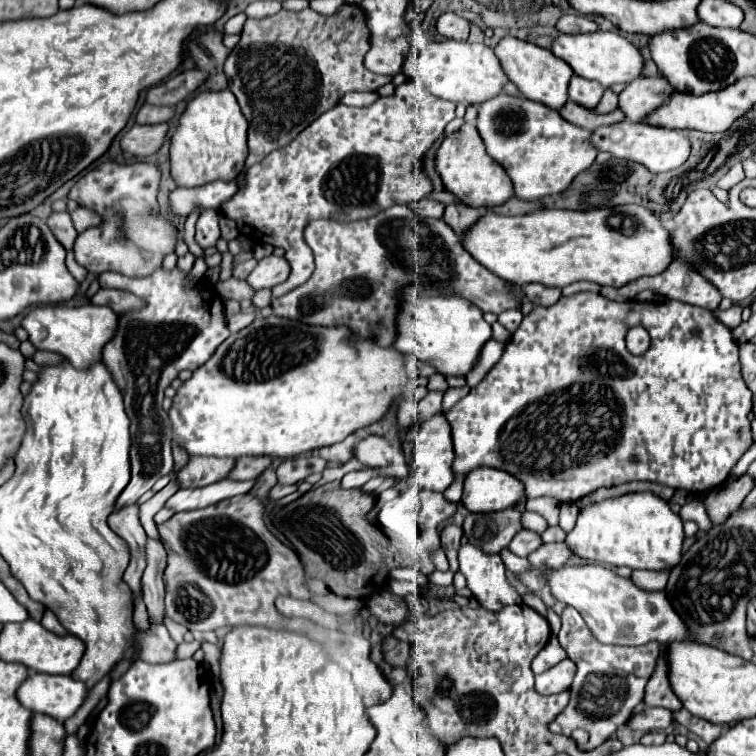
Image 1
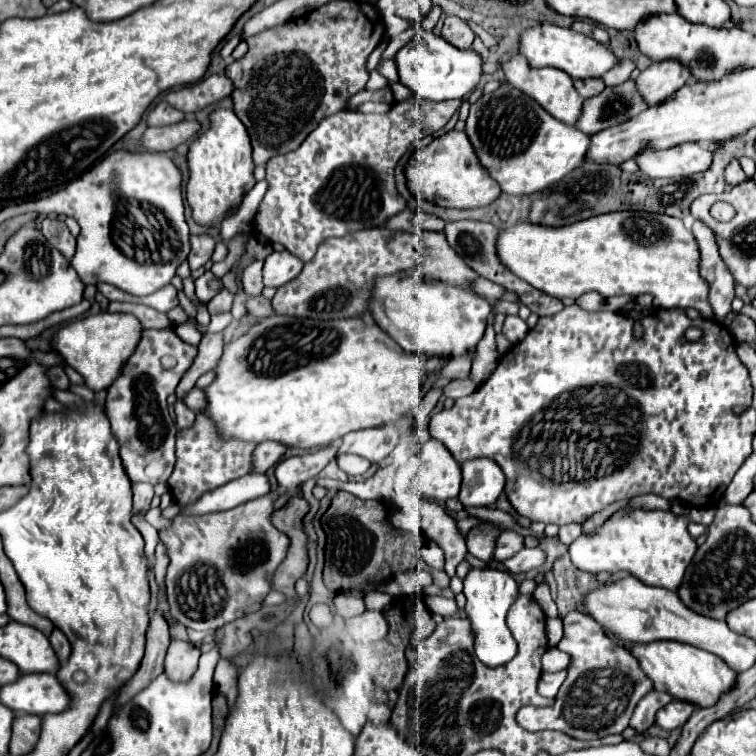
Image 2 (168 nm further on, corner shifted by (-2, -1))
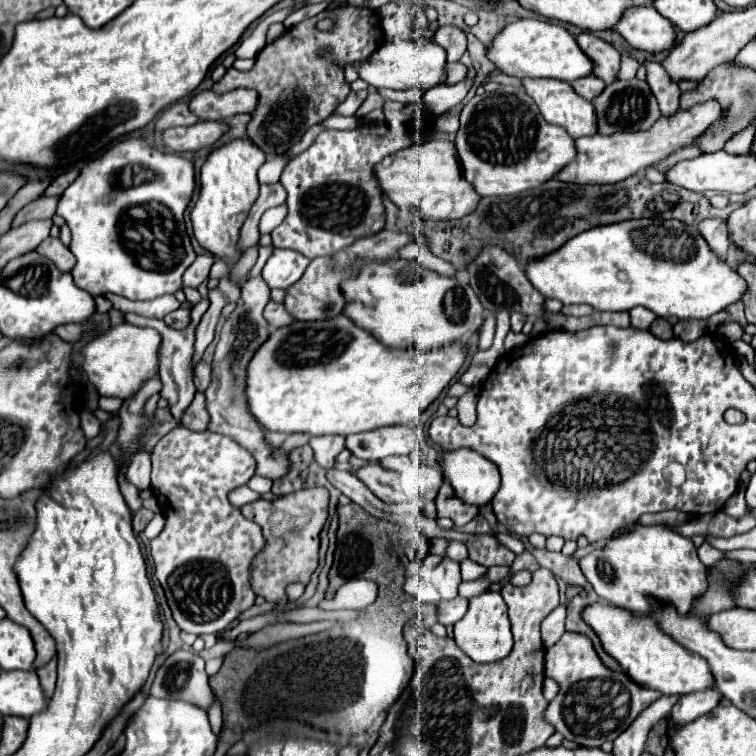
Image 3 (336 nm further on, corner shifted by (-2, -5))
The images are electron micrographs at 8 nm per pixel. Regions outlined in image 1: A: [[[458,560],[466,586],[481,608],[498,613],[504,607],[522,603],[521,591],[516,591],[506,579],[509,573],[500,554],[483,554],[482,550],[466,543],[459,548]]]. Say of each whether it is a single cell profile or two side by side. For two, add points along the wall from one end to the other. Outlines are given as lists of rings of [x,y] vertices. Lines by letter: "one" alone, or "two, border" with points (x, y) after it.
A: one

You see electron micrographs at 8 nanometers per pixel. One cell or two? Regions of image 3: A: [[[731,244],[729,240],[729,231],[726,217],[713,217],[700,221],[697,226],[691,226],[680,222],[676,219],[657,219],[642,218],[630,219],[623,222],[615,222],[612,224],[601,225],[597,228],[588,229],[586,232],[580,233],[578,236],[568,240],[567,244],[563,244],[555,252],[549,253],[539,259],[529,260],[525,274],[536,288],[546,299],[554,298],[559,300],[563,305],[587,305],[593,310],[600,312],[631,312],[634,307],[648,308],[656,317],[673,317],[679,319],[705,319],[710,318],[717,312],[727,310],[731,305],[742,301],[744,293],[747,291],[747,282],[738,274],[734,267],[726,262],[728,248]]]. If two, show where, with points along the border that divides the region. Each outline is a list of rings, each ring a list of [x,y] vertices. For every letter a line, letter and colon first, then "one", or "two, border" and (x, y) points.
A: two, border (697, 226), (699, 233), (707, 241), (708, 245), (724, 259)

